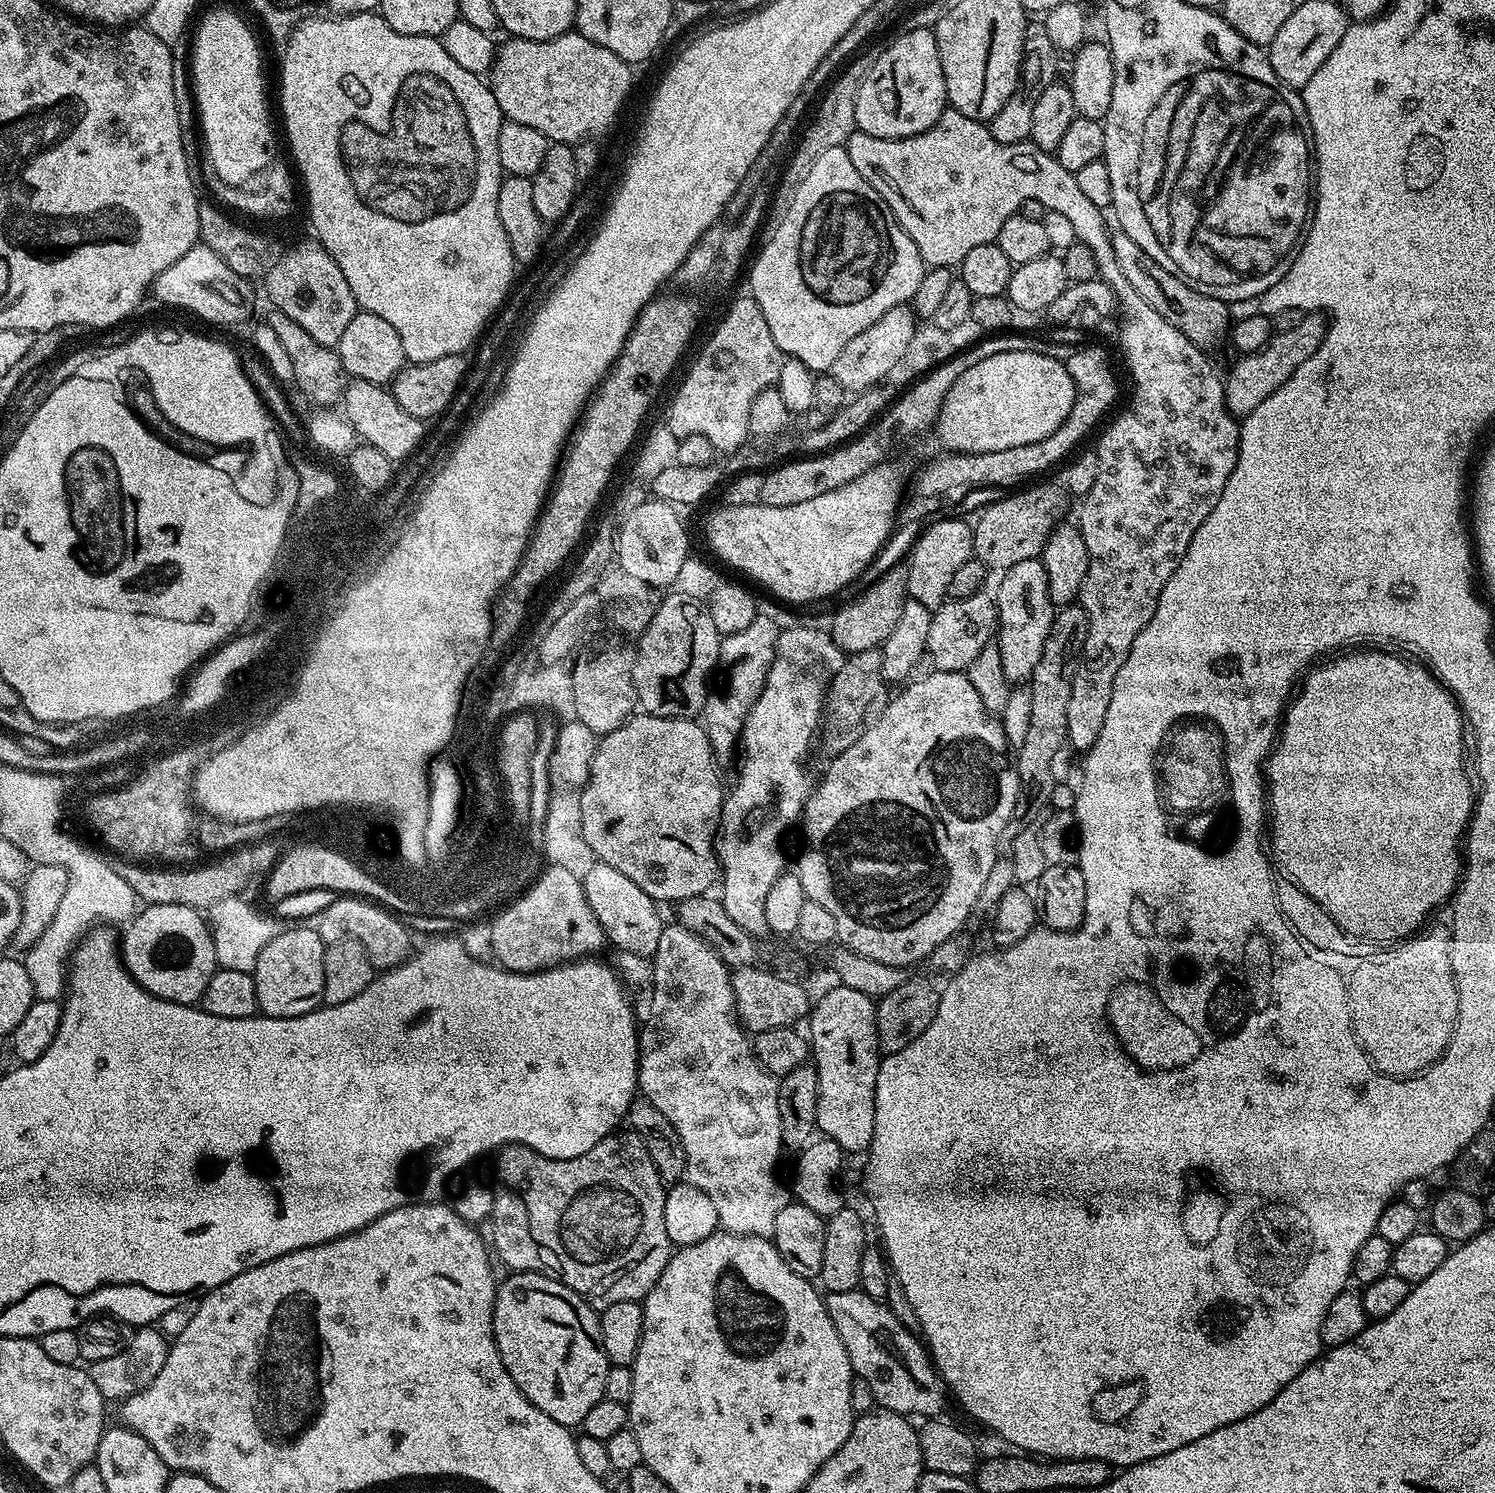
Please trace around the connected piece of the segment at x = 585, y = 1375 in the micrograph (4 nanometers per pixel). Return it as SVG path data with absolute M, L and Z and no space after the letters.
M512 1272L499 1281L492 1321L502 1366L506 1366L518 1390L522 1390L530 1403L542 1410L542 1414L550 1414L554 1422L571 1429L583 1425L590 1406L604 1399L606 1374L610 1367L602 1346L597 1309L552 1276L544 1276L540 1272Z

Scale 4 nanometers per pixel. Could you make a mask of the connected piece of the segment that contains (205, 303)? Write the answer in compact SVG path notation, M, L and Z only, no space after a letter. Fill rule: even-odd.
M197 243L195 248L186 250L174 266L162 270L156 279L154 296L172 308L185 308L212 324L240 324L252 312L253 286L243 276L239 276L227 265L227 262L208 249L204 243Z

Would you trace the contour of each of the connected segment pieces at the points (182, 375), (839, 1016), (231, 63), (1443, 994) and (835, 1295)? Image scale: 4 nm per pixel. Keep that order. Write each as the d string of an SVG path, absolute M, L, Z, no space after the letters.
M146 330L104 352L88 358L81 357L75 376L115 385L119 374L126 368L137 369L146 378L145 383L158 403L160 413L183 433L204 440L217 448L230 448L226 446L238 444L262 446L269 441L267 438L272 428L274 429L274 418L254 390L253 384L246 378L239 353L236 354L228 345L198 334L188 334L170 341L158 330Z
M835 987L817 1004L815 1001L807 1021L810 1056L818 1074L816 1126L827 1139L838 1142L845 1153L864 1154L874 1138L876 1083L882 1059L876 1033L876 1004L873 997L858 994L858 990Z
M220 8L217 12L208 12L200 20L196 28L196 41L192 44L192 84L196 87L196 108L200 111L200 128L204 131L204 148L208 151L208 160L216 171L221 185L244 186L255 172L263 173L273 163L272 157L272 120L268 117L268 100L264 97L264 72L260 69L260 48L256 45L256 36L248 29L248 24L236 12L227 12Z
M1447 927L1423 932L1389 947L1392 949L1380 953L1378 960L1358 963L1346 976L1348 1009L1356 1039L1372 1059L1372 1065L1385 1076L1407 1078L1431 1068L1443 1052L1447 1052L1449 1039L1454 1034L1458 1018L1458 990L1452 973L1452 933Z
M862 1291L829 1292L824 1296L824 1305L830 1314L830 1322L834 1322L834 1330L838 1330L838 1338L842 1338L842 1346L846 1346L846 1354L850 1358L850 1366L856 1376L866 1378L870 1390L874 1390L877 1405L883 1411L897 1412L899 1416L909 1418L936 1418L941 1415L944 1403L950 1400L946 1385L932 1363L927 1347L916 1332L906 1330L902 1322L888 1309L887 1303L870 1298L870 1294Z

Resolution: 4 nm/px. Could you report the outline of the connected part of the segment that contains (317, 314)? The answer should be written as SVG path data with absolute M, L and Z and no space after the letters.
M312 238L293 248L284 248L277 265L263 277L262 284L275 311L286 314L286 318L294 318L314 342L322 342L327 348L336 347L350 318L354 318L358 310L354 290L350 290L342 270L338 270L338 262L334 262L328 251Z

